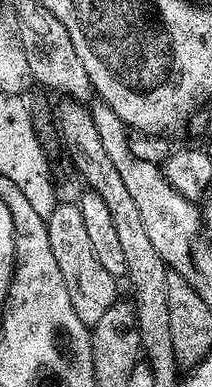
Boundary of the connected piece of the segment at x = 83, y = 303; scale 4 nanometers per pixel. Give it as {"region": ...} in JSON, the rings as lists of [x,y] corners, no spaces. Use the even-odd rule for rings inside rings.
{"region":[[[57,203],[46,220],[50,231],[50,247],[54,251],[54,259],[58,259],[62,279],[66,279],[66,291],[70,291],[70,303],[74,303],[74,311],[78,311],[78,319],[82,319],[89,327],[93,327],[107,309],[118,300],[117,278],[112,277],[110,271],[102,267],[102,263],[98,263],[82,220],[79,204]]]}

